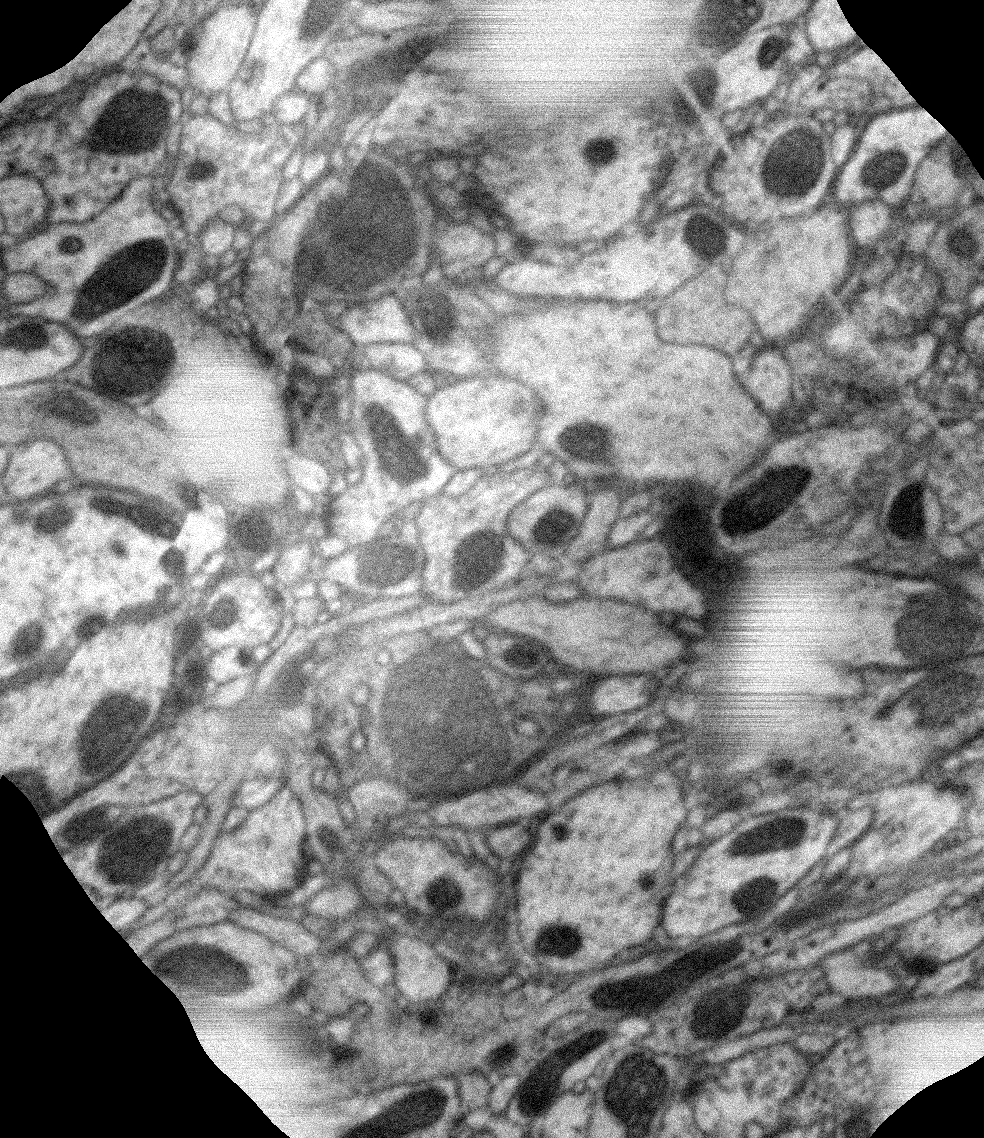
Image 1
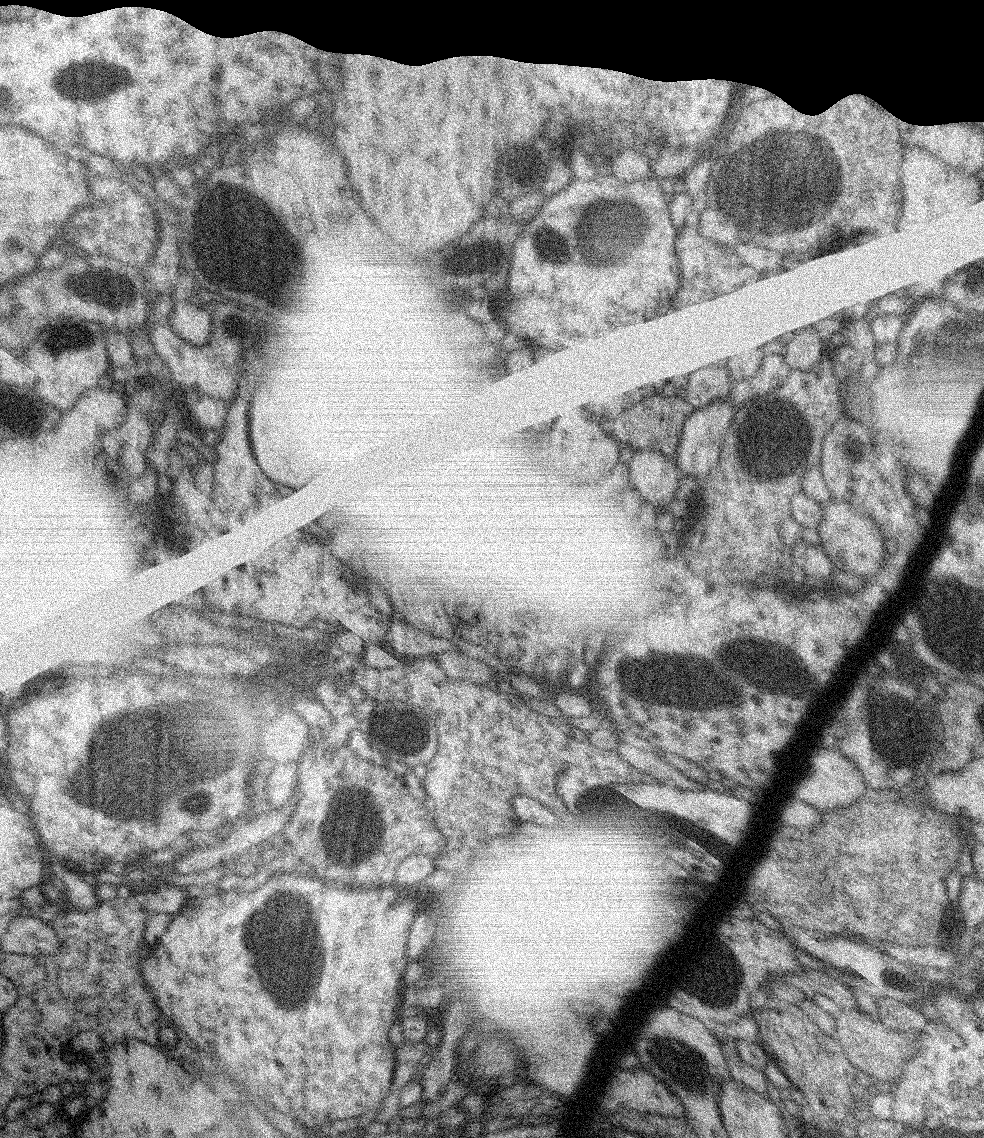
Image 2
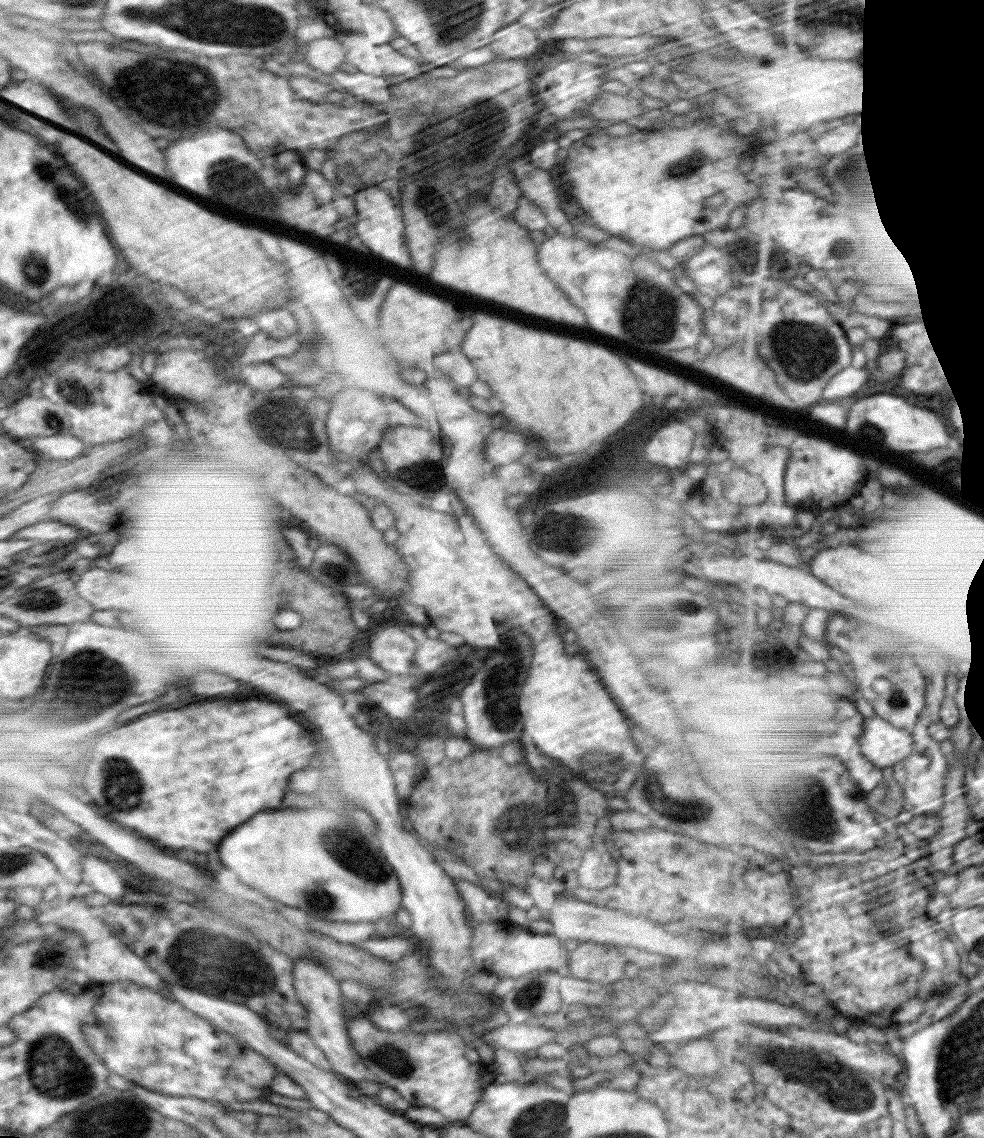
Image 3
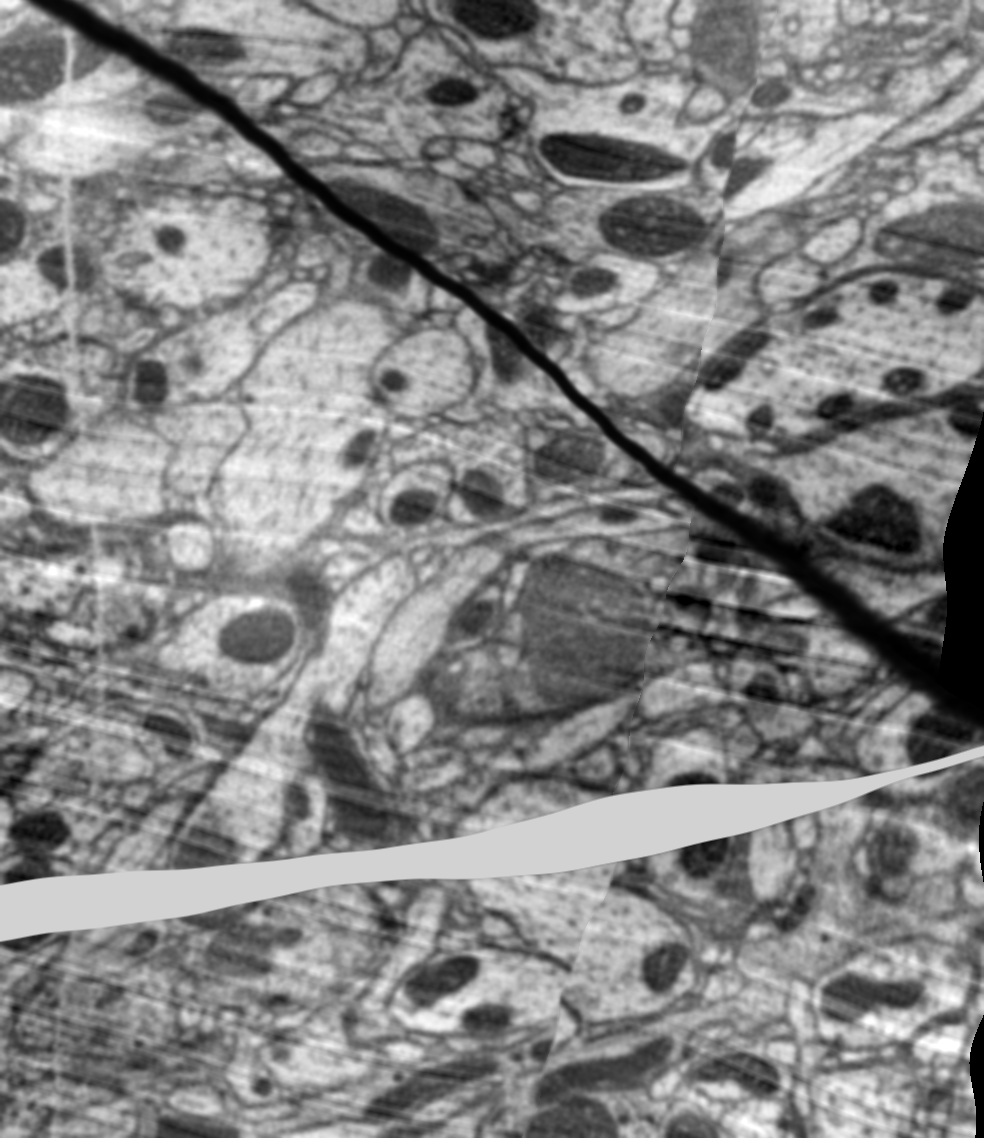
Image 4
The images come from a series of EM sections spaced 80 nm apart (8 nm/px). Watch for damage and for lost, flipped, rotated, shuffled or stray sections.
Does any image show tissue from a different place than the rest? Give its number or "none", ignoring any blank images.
2

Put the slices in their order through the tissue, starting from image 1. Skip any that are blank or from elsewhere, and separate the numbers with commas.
1, 4, 3

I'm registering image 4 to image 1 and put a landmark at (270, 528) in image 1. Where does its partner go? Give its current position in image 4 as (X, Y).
(652, 407)

